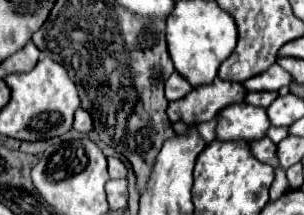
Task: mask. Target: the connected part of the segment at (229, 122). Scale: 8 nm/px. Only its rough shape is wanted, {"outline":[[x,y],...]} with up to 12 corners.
{"outline":[[240,102],[216,116],[216,140],[256,140],[264,108]]}

